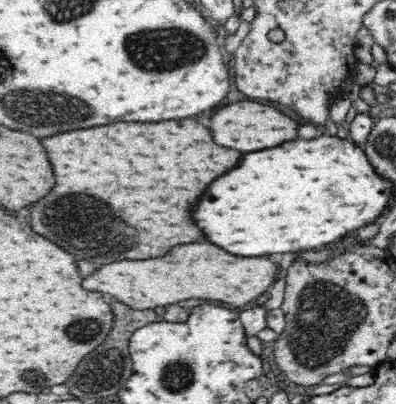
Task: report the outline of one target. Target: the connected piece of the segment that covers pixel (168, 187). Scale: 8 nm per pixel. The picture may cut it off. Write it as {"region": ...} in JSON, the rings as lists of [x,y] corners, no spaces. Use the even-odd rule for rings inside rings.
{"region":[[[194,120],[168,122],[116,122],[90,130],[74,130],[40,140],[54,166],[56,186],[50,202],[36,202],[28,208],[34,232],[50,238],[80,260],[110,264],[114,260],[146,260],[166,254],[178,244],[202,238],[200,228],[190,218],[192,204],[202,196],[206,184],[238,164],[242,154],[212,142],[206,126]],[[112,208],[112,222],[102,222]]]}

